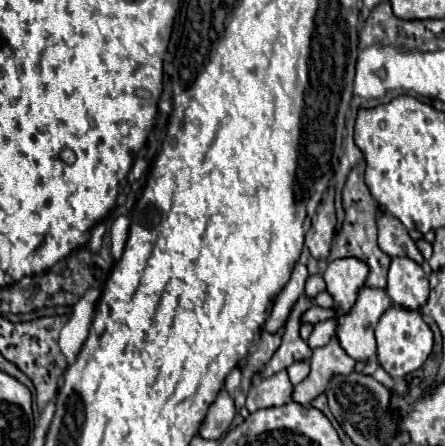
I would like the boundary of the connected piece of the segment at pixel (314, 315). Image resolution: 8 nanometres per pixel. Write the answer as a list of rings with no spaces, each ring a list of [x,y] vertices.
[[[312,306],[304,316],[302,316],[302,322],[312,322],[312,324],[318,324],[322,320],[328,320],[332,318],[336,312],[334,308],[320,308],[320,306]]]

